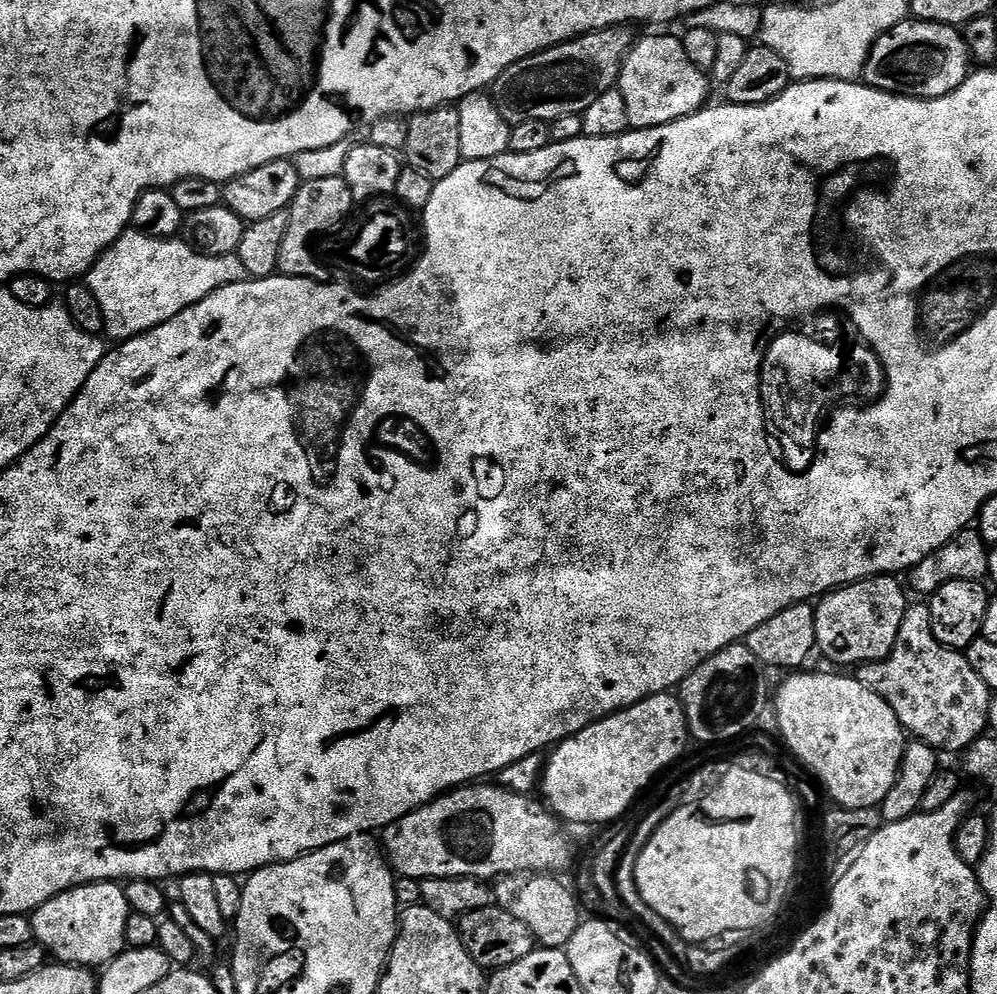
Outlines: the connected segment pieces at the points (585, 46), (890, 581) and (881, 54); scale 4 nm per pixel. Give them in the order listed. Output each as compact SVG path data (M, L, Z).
M628 26L615 28L603 28L597 32L588 32L584 36L576 36L573 40L567 40L553 48L534 54L530 58L522 58L522 62L512 63L491 86L490 95L498 106L502 118L507 124L514 125L527 120L547 120L562 118L562 114L583 114L606 90L617 87L620 79L620 71L629 50L634 43L633 29Z
M895 575L871 576L853 584L845 584L842 588L833 588L815 605L816 610L816 646L819 655L833 660L836 664L873 664L876 660L884 660L894 650L894 642L898 638L898 630L902 630L902 618L910 603L909 593L905 585L899 584Z
M909 18L891 28L886 34L875 37L871 41L871 46L868 60L864 63L863 83L867 84L869 88L893 92L895 96L913 96L919 100L942 98L946 94L958 90L958 86L962 86L970 74L970 67L968 68L970 53L968 43L964 41L964 33L959 27L950 24Z

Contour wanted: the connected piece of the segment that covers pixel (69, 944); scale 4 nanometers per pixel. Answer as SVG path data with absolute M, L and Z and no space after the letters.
M119 883L80 884L50 898L50 902L31 913L32 935L35 943L44 947L45 953L53 952L59 963L96 970L125 951L129 911L126 894Z

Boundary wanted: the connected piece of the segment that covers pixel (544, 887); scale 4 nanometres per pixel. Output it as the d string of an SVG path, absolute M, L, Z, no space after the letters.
M515 872L501 876L494 884L494 900L502 910L510 910L525 926L530 926L537 945L542 948L567 949L570 938L582 923L582 905L577 893L563 884L563 879L547 872Z

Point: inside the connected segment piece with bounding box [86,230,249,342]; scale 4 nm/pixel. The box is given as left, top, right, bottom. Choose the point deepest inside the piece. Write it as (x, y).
(135, 298)

